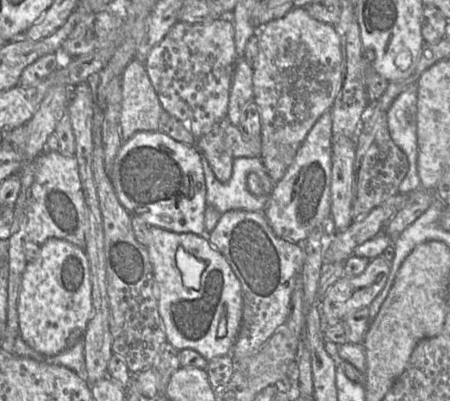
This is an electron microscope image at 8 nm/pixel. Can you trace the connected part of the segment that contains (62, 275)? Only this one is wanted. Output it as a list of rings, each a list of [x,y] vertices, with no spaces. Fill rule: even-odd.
[[[58,238],[40,246],[38,257],[26,264],[17,304],[19,335],[36,352],[54,356],[82,340],[92,313],[92,285],[89,262],[84,248]]]

